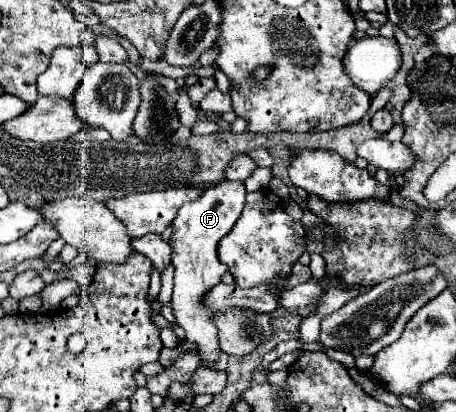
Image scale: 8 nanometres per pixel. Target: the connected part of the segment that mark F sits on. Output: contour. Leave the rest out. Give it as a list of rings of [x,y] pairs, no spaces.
[[[221,182],[205,190],[199,200],[183,204],[173,220],[171,234],[171,262],[175,264],[175,288],[173,288],[173,308],[175,322],[185,330],[187,340],[199,346],[199,356],[203,362],[215,362],[219,358],[219,342],[217,342],[217,326],[213,322],[213,310],[203,306],[203,296],[219,284],[221,274],[227,270],[217,258],[219,240],[231,232],[237,218],[241,216],[245,204],[245,186],[241,182]]]

